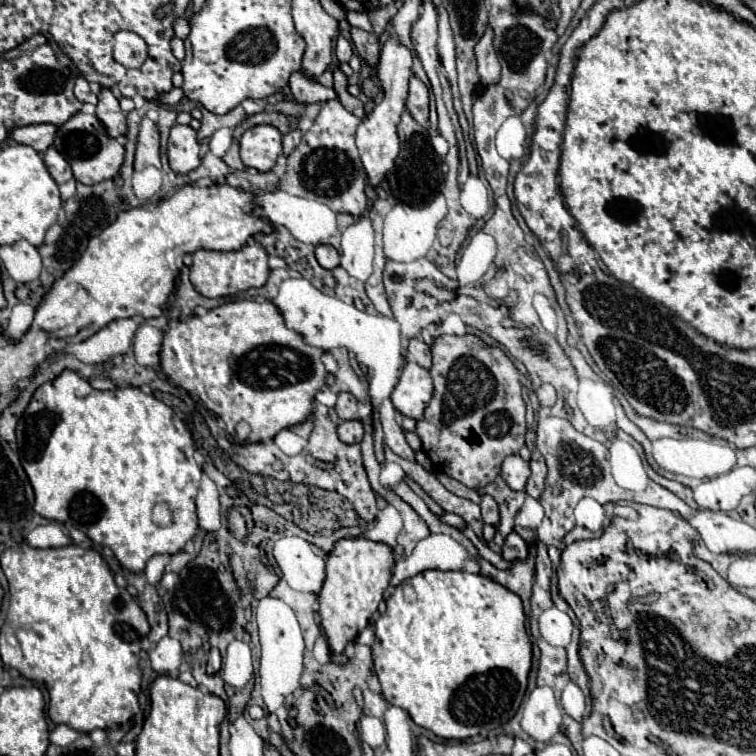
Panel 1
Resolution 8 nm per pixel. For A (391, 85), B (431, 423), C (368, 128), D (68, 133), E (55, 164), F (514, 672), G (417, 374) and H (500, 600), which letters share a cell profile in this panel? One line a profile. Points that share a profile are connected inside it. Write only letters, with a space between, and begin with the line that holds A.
A C
B
D
E
F H
G

